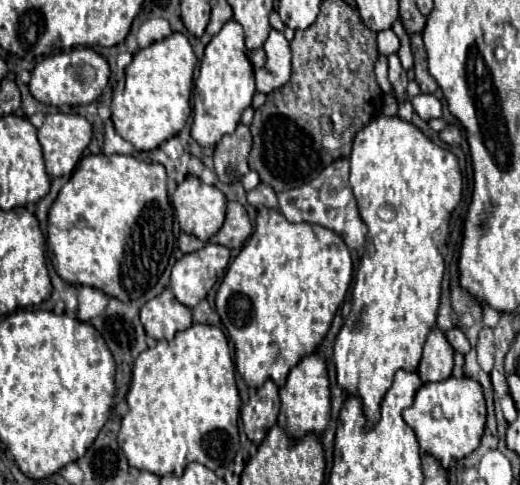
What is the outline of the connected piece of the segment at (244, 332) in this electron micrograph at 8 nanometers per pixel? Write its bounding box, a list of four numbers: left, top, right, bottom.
[215,209,353,389]

